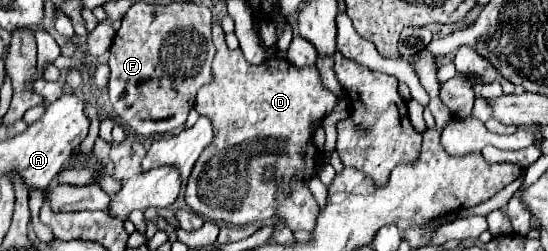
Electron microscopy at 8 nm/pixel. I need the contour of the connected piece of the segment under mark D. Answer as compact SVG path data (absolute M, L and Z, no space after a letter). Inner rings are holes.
M212 20L212 38L214 38L214 46L216 46L216 56L214 56L214 64L212 64L214 82L200 88L194 108L200 116L206 116L212 122L214 140L206 146L206 150L194 164L194 172L190 174L190 180L186 182L184 202L198 216L216 220L220 224L244 226L244 224L266 222L274 216L282 216L290 230L310 232L310 228L314 228L314 208L306 210L304 206L314 206L316 200L308 190L308 180L316 172L320 172L320 168L324 166L322 154L316 152L316 148L312 144L310 126L314 120L322 120L336 106L338 98L320 84L316 66L296 68L284 56L280 56L282 54L280 50L276 50L272 56L268 56L260 66L252 66L246 62L242 50L230 50L226 46L224 30L218 20ZM266 166L276 168L274 180L270 184L262 184L262 172L266 170ZM278 176L282 176L280 186L276 184ZM286 186L294 188L292 196L284 194Z

